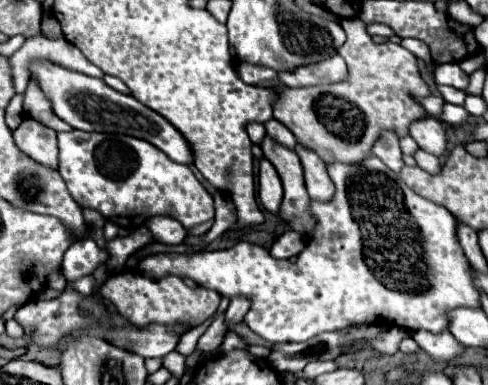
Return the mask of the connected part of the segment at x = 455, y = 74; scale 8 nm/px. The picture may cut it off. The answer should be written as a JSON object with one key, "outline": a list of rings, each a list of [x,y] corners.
{"outline":[[[457,62],[439,64],[433,70],[433,76],[435,76],[437,84],[447,84],[447,86],[453,86],[457,90],[467,90],[467,86],[469,86],[469,74],[463,72]]]}

